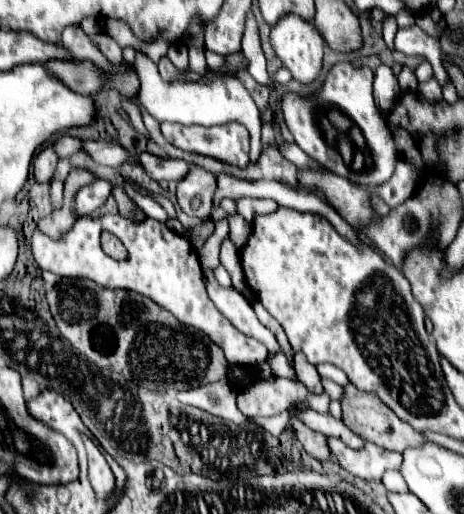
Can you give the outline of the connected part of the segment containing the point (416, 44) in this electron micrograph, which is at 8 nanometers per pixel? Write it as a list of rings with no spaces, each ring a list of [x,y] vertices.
[[[412,24],[396,32],[396,50],[407,56],[424,56],[434,70],[438,84],[444,88],[448,84],[448,72],[442,66],[442,50],[438,38],[424,32],[420,26]]]

